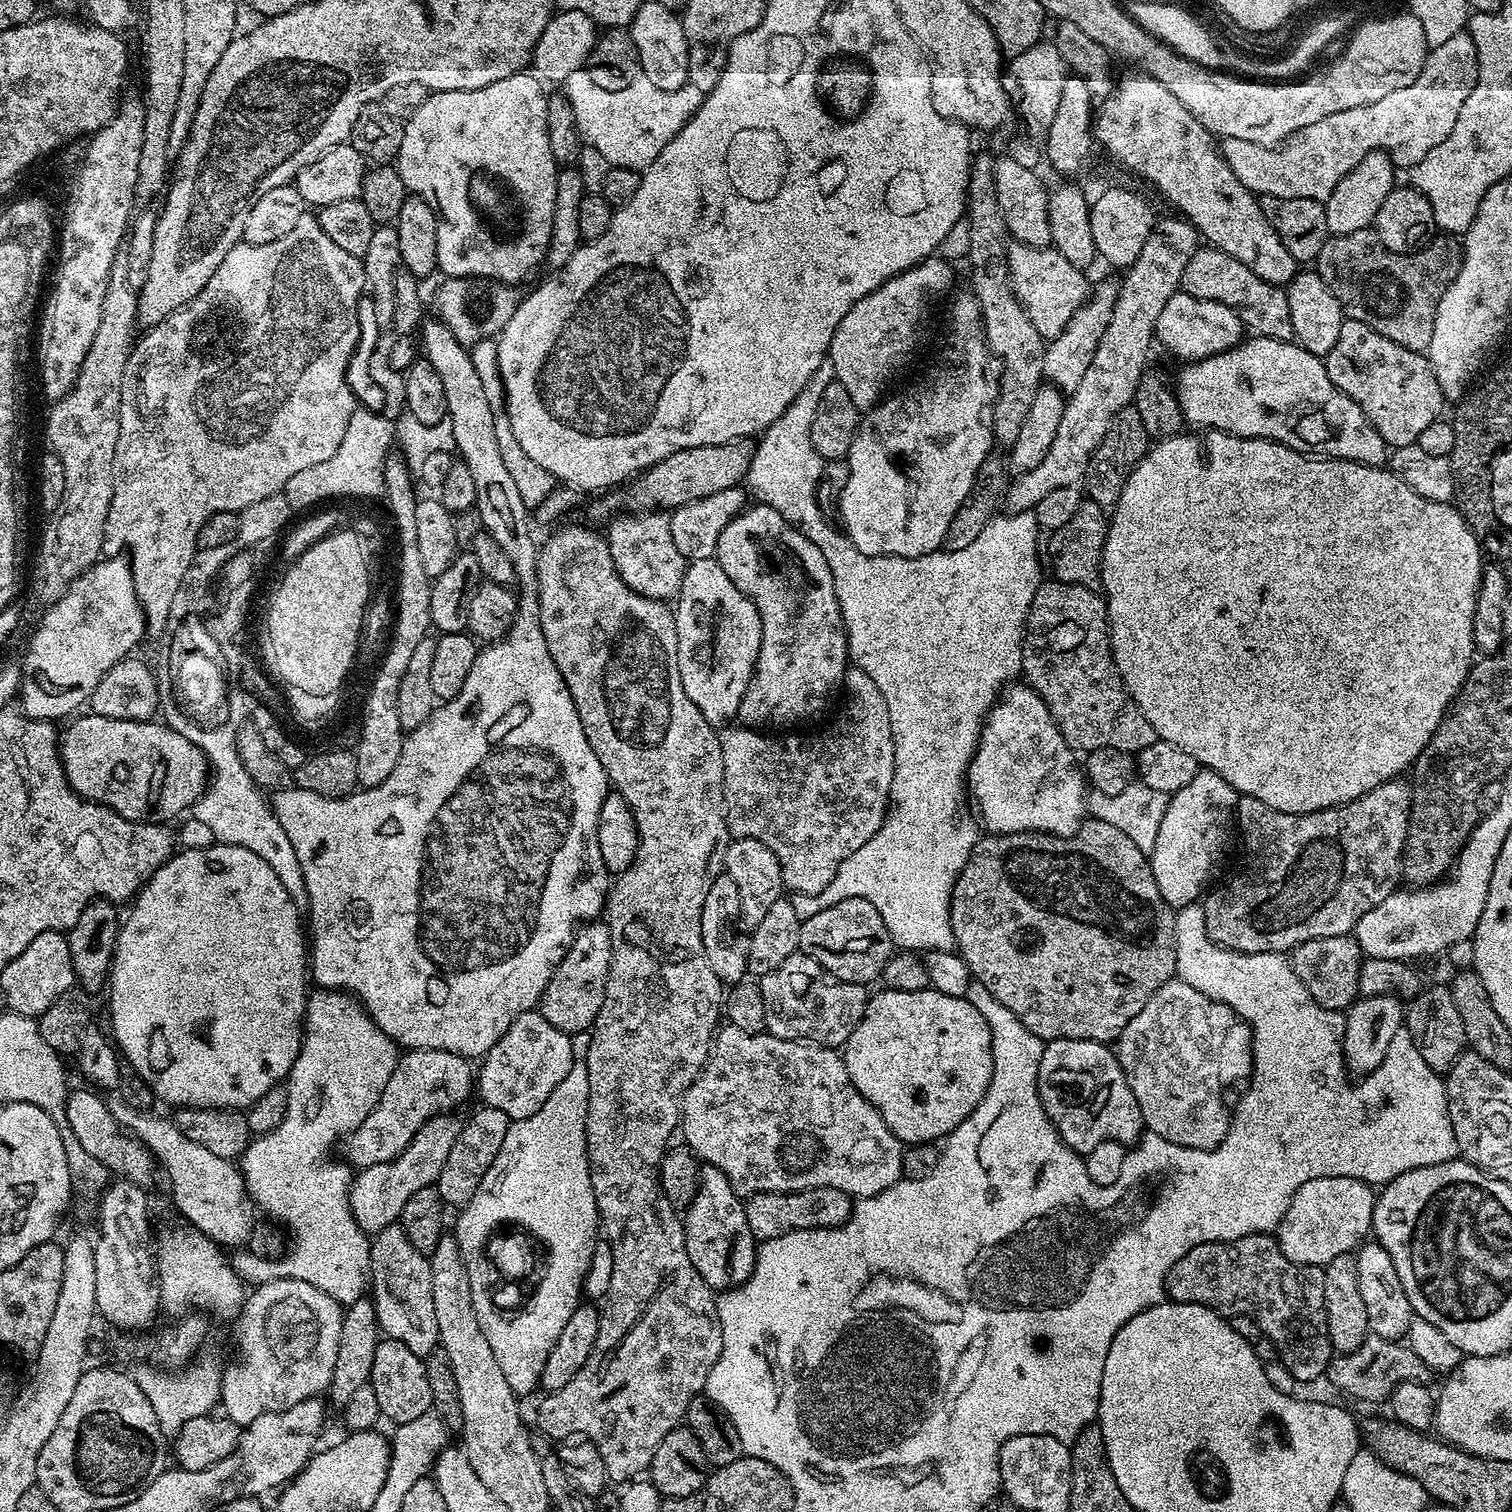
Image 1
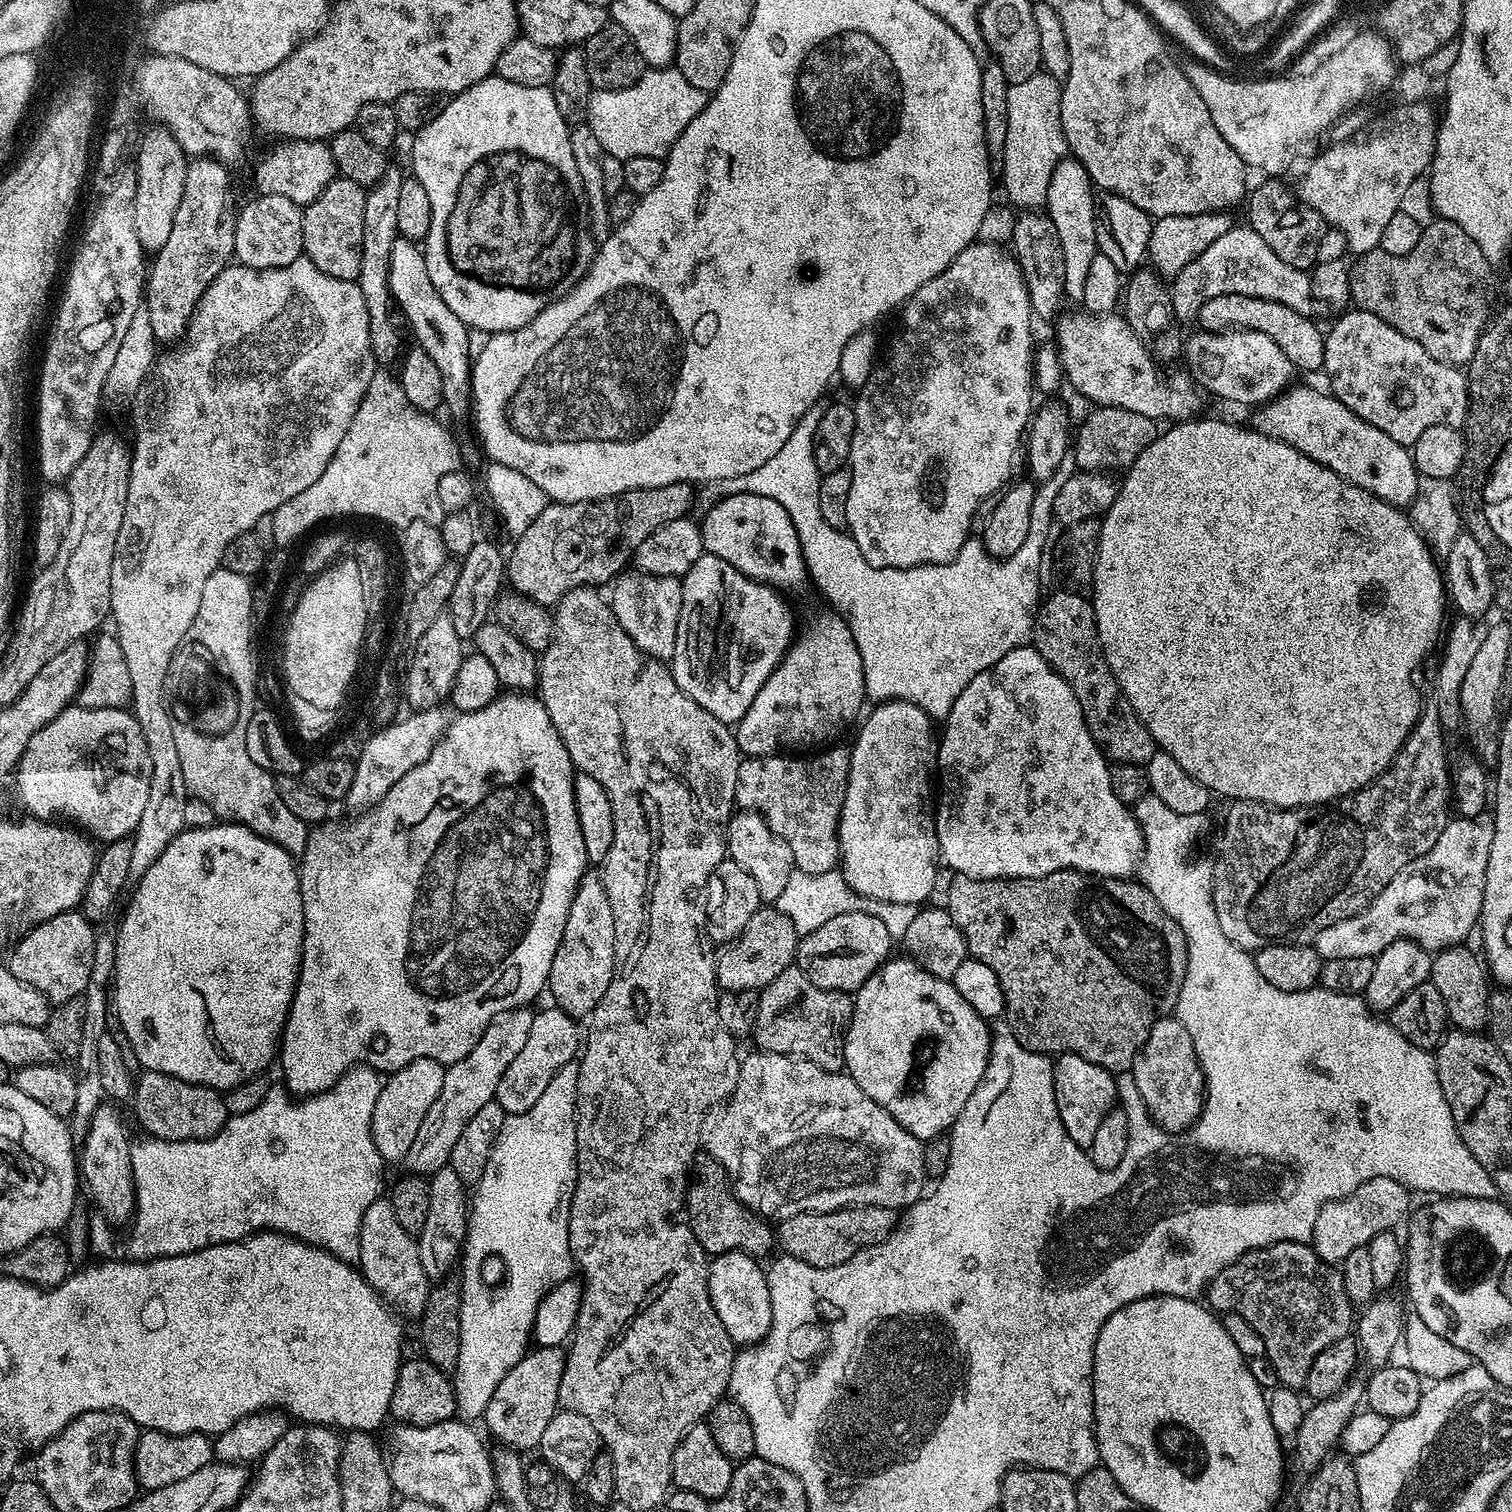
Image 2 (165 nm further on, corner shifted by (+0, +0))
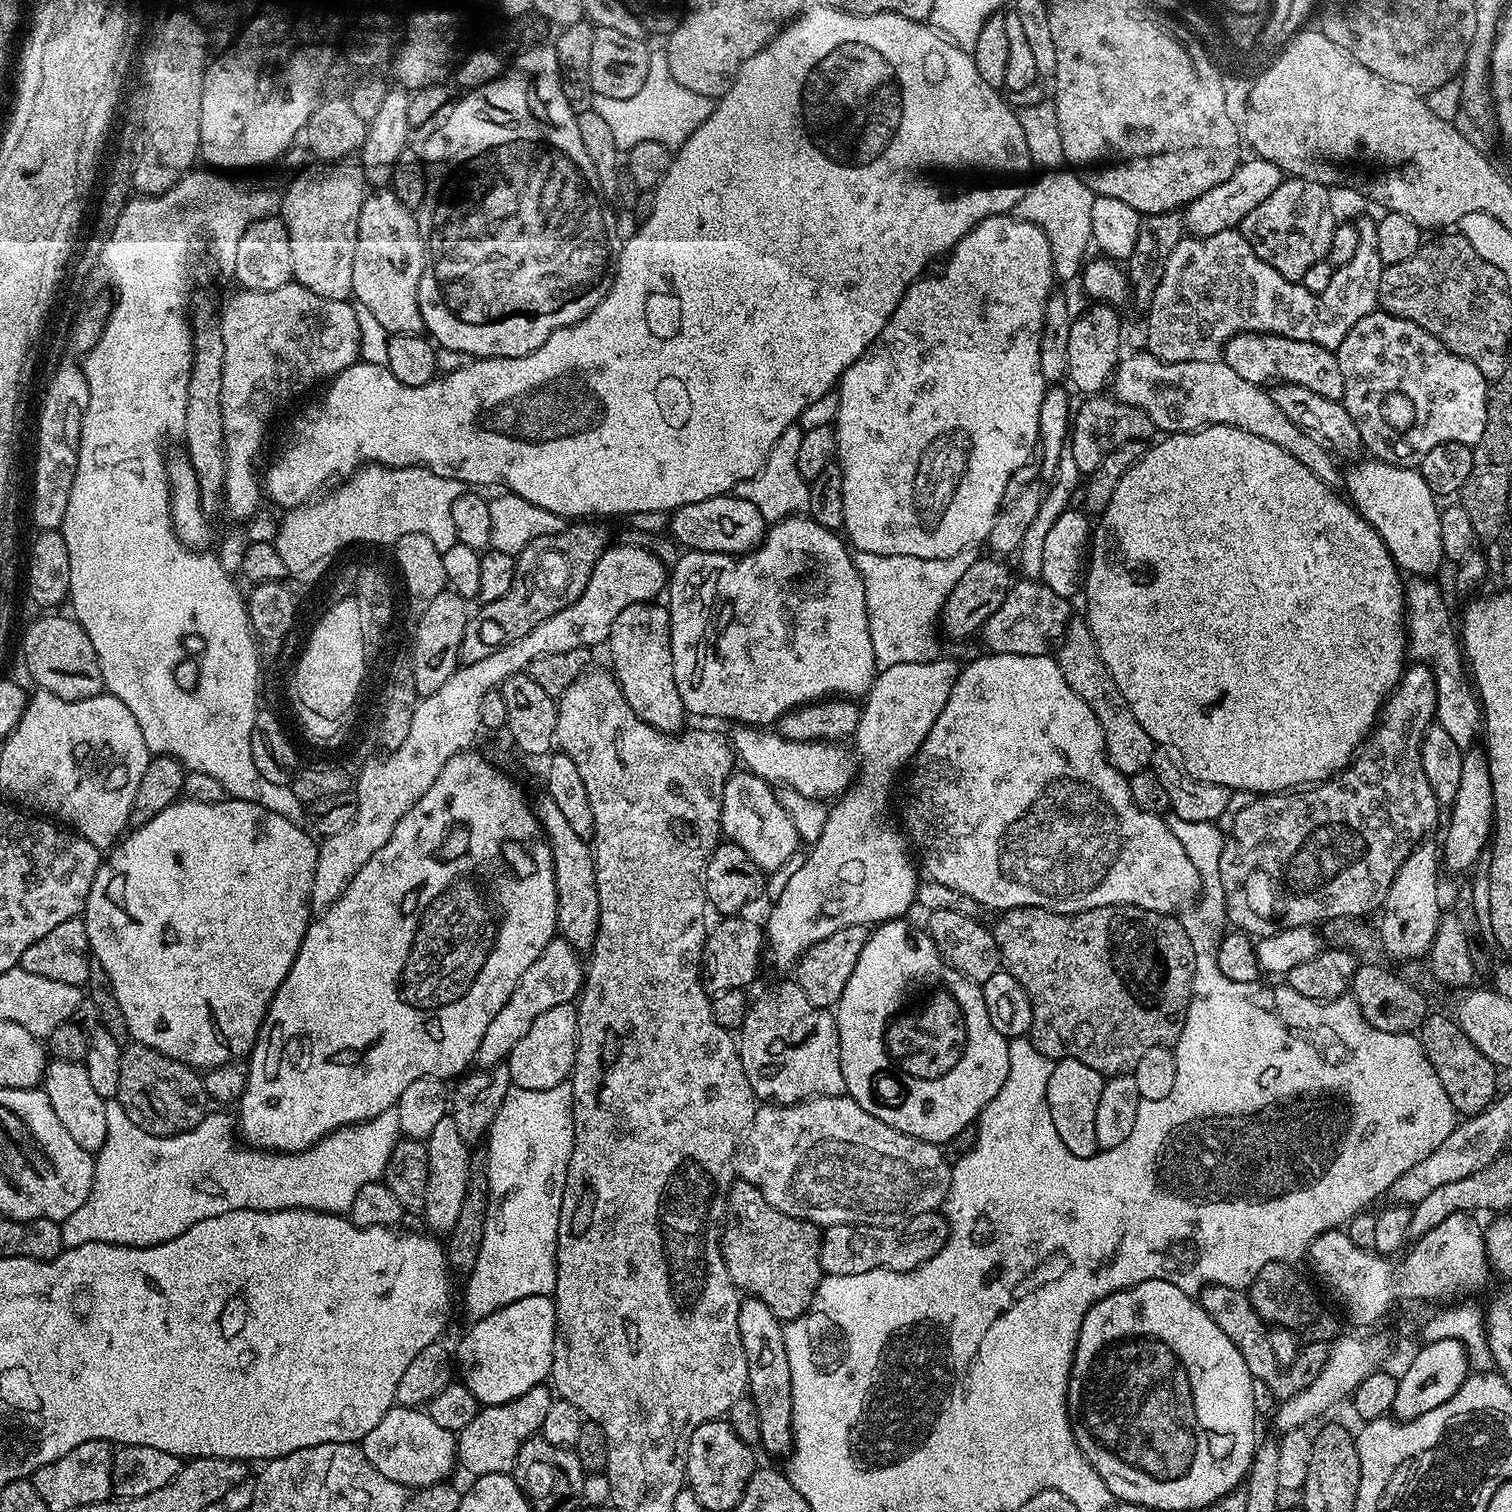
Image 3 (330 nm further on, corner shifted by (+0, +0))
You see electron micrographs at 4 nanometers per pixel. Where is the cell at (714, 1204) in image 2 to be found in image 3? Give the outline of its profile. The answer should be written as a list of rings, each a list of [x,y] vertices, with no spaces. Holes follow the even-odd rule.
[[[733,1179],[728,1191],[728,1210],[722,1225],[720,1249],[726,1262],[726,1270],[741,1293],[766,1302],[780,1321],[787,1322],[798,1318],[810,1306],[814,1294],[822,1279],[820,1266],[820,1238],[822,1232],[815,1224],[802,1218],[794,1218],[790,1214],[782,1214],[782,1210],[774,1210],[766,1198],[753,1184]]]

